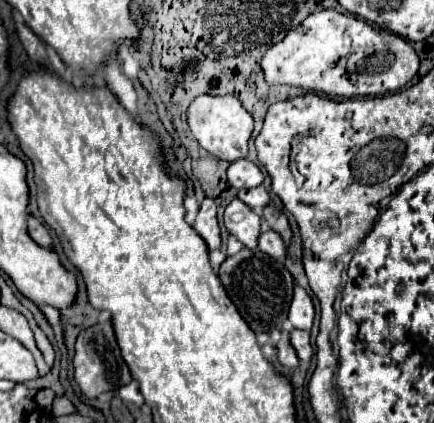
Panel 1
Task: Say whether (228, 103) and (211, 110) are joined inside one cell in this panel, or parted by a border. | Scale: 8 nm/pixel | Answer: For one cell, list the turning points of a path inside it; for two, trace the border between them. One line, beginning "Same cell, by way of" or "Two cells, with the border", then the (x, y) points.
Same cell, by way of (219, 109)

